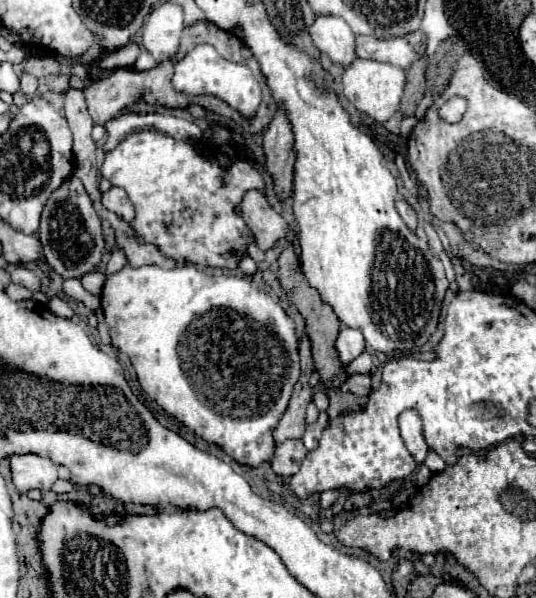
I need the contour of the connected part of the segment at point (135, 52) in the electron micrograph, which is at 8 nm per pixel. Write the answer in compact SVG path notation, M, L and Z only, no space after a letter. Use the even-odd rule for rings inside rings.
M129 42L127 46L123 46L121 50L117 52L111 52L107 54L103 60L101 60L101 68L109 68L109 70L115 70L115 68L131 68L135 64L139 56L139 46L135 42Z

